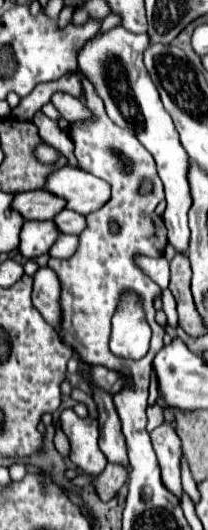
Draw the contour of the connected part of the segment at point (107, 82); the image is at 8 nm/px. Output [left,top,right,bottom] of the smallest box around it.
[76,26,190,252]

